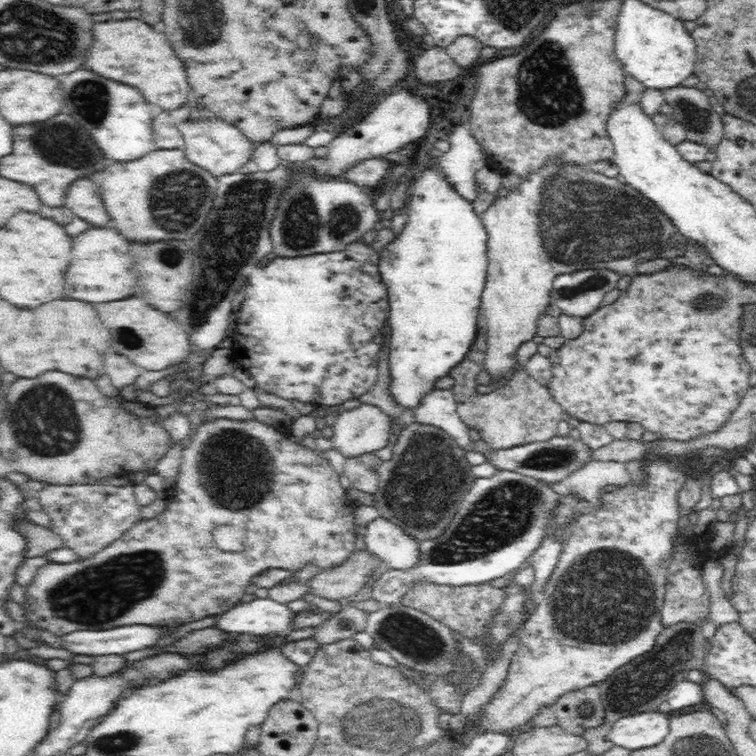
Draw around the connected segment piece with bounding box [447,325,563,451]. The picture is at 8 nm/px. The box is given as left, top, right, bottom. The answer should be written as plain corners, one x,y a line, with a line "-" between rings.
482,325
481,328
485,330
481,329
480,331
479,326
477,326
475,338
472,344
470,344
470,348
468,348
468,352
466,352
464,359
447,373
447,378
450,378
453,381
450,390
453,393
455,401
458,403
457,413
458,417
461,418
461,422
469,430
477,430
480,433
482,442
486,443
490,450
496,451
558,438
558,423
562,421
562,409
560,409
558,404
554,403
554,400
551,399
547,386
542,385
529,373
526,373
525,368
516,369
511,374
510,378
507,379
508,382
501,388
492,390
492,392
488,392
488,394
478,394
477,388
479,385
476,379
482,370
487,370
486,360
488,360
486,325

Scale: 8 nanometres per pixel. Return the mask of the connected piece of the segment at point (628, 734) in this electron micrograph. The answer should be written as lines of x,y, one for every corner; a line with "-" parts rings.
659,710
624,716
611,726
609,739
630,751
656,746
669,735
669,717

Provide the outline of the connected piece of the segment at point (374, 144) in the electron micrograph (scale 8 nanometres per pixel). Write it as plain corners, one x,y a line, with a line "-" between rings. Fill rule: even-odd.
399,87
392,93
384,96
381,102
373,108
373,111
366,115
354,128
338,134
330,144
328,144
328,162
319,162
316,158
306,162
304,165
320,169
321,172
341,176
340,170
346,166
354,165
367,159
376,159
389,152
404,150
412,146
414,140
420,140
430,132
430,122
432,122
432,104
424,98
414,94
408,88

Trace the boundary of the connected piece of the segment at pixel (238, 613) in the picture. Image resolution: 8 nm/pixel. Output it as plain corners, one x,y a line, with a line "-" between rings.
269,597
250,602
239,601
231,605
226,612
218,614
214,628
234,636
266,635
270,632
286,636
290,630
291,610

